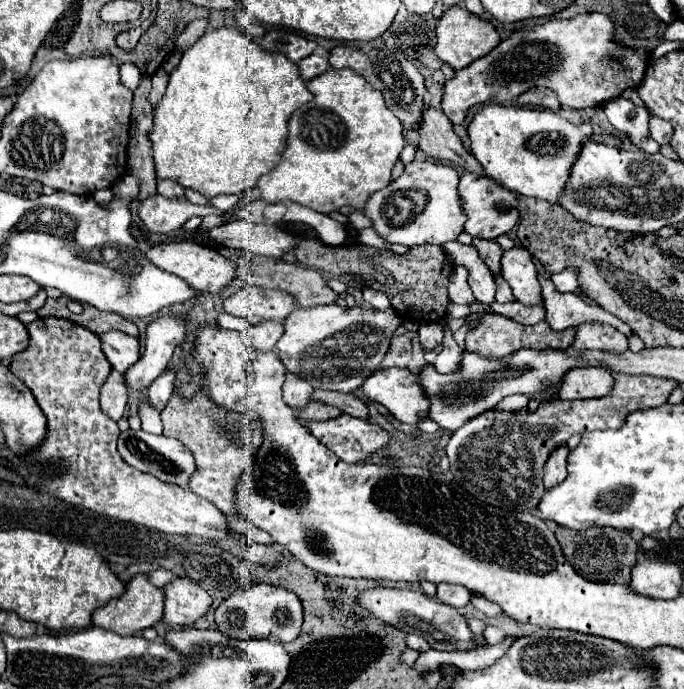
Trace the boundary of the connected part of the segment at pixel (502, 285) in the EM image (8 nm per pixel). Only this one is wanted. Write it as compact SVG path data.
M495 274L495 282L497 282L497 296L495 296L495 300L497 302L511 302L513 300L511 286L503 280L501 274Z

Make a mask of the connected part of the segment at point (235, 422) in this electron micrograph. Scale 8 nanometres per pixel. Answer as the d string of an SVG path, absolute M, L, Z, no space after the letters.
M201 390L185 402L179 392L173 392L171 400L167 402L165 410L161 412L163 420L163 434L181 440L195 456L197 470L191 476L187 488L211 500L223 514L237 514L235 508L235 484L239 476L253 466L255 454L261 446L261 432L263 420L259 416L245 416L241 412L229 412L227 408L219 408L211 400L211 396L203 394Z

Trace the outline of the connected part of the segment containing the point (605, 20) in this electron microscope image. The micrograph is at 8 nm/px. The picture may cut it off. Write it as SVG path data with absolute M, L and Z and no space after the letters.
M589 12L579 14L573 20L549 20L545 24L537 24L533 28L523 28L513 32L507 40L503 40L499 46L491 50L491 54L481 56L479 60L471 62L467 68L457 70L451 80L445 82L443 92L443 112L447 116L453 116L453 124L461 124L465 120L467 110L473 104L485 104L493 100L495 104L511 102L513 98L521 96L523 92L545 86L557 92L561 106L569 108L601 108L613 98L619 98L629 88L639 88L643 82L645 70L649 64L649 50L647 48L623 48L615 40L615 26L609 14L601 12Z

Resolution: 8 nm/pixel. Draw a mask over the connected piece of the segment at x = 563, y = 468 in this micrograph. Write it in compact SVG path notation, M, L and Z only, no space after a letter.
M563 444L559 448L555 448L547 462L545 462L545 478L543 478L543 484L545 488L551 488L551 486L557 486L565 480L567 476L567 456L569 456L569 448Z

